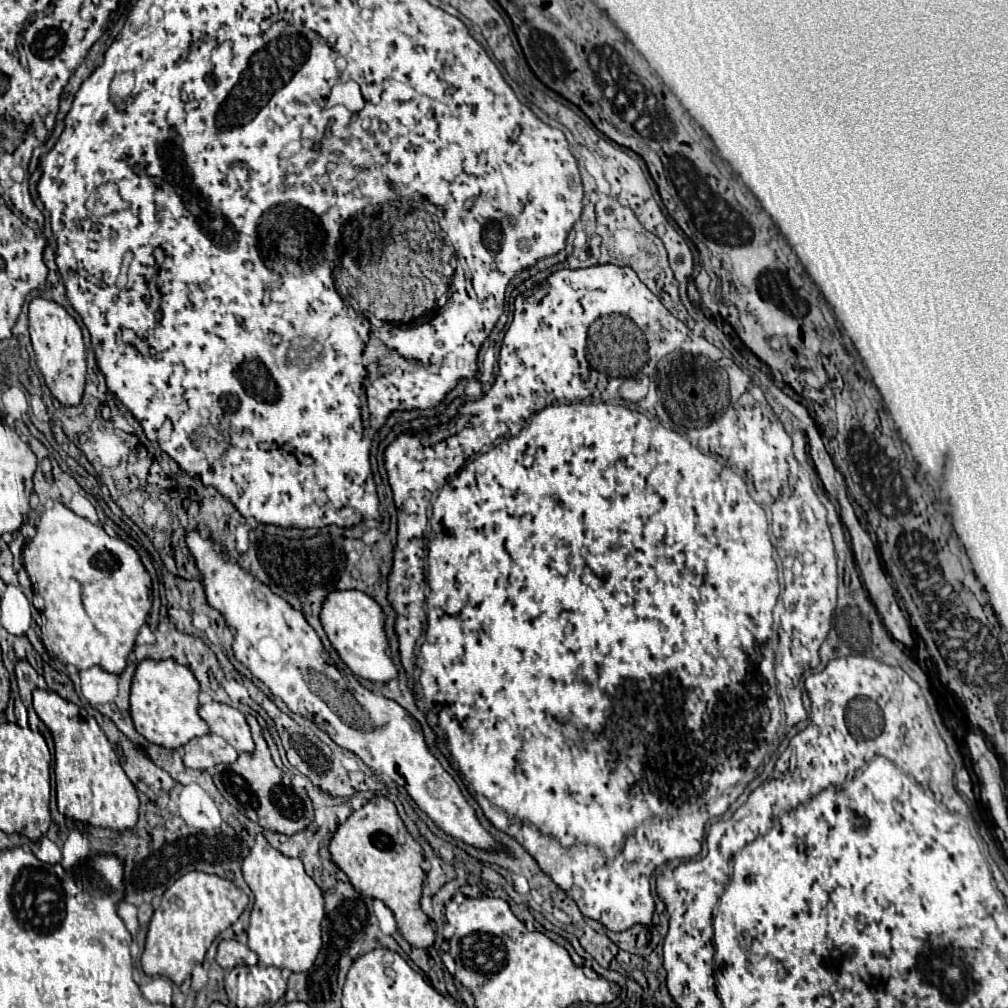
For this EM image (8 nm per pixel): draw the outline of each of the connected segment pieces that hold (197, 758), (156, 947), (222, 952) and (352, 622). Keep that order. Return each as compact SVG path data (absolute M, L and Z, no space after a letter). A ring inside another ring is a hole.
M215 733L193 737L183 745L183 751L183 763L191 769L211 769L219 763L233 763L239 755L223 737Z
M191 871L179 877L163 893L161 905L151 917L141 955L141 968L145 975L161 975L171 979L175 985L181 985L191 975L193 967L203 961L213 939L239 919L247 903L249 897L237 885L219 875Z
M221 941L217 947L217 963L225 971L231 971L237 965L256 965L258 957L247 945L241 945L239 941Z
M357 589L331 591L321 605L319 621L333 645L339 653L341 661L355 673L375 683L387 683L397 677L397 669L393 661L385 655L387 639L383 631L383 611L381 607L367 595Z

